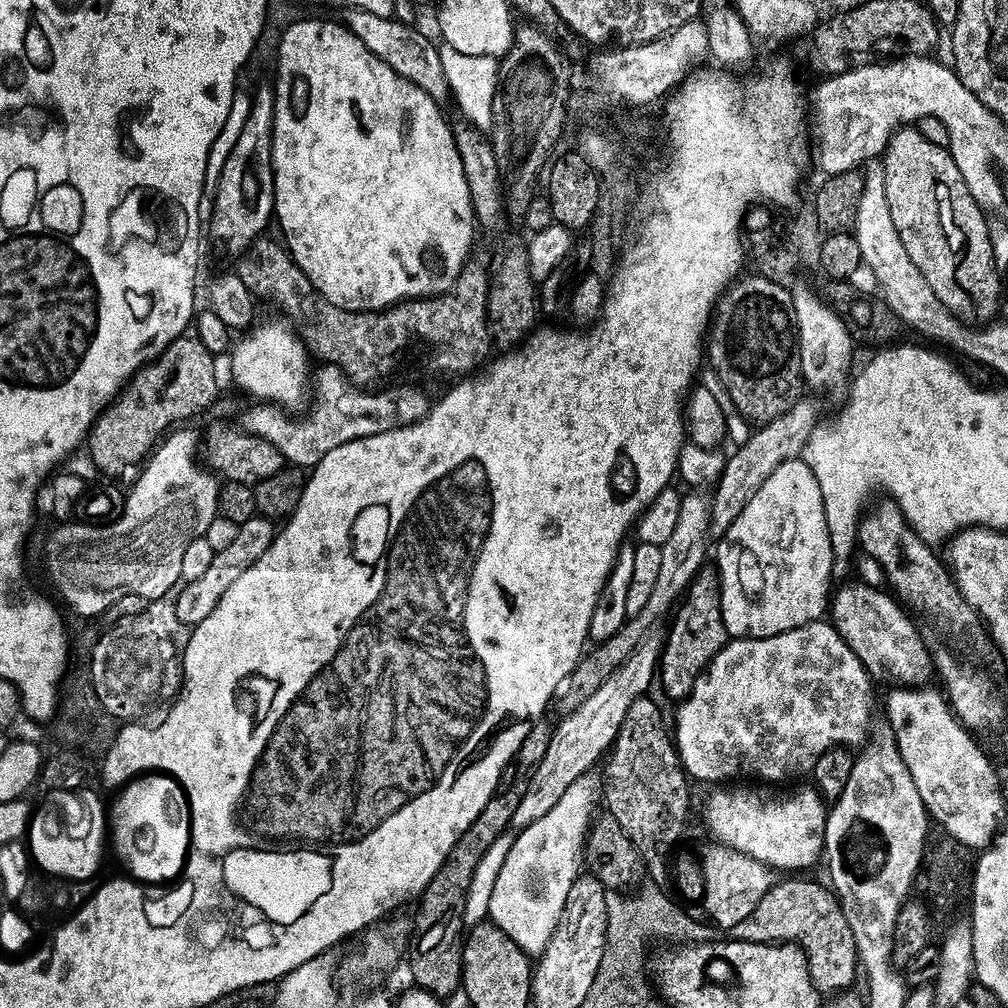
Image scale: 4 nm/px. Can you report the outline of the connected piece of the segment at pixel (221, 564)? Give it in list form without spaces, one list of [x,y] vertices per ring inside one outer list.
[[[259,514],[240,524],[237,537],[225,549],[215,552],[206,573],[192,582],[185,583],[179,589],[177,606],[175,606],[179,623],[184,626],[186,624],[188,628],[200,624],[224,596],[226,590],[234,584],[235,579],[252,568],[254,562],[266,552],[275,533],[275,523]]]

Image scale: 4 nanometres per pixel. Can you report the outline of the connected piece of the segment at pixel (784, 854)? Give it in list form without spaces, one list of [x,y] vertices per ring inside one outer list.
[[[756,786],[760,788],[732,788],[729,792],[716,792],[708,800],[708,805],[704,808],[704,820],[708,823],[708,828],[713,832],[711,834],[717,841],[734,851],[741,852],[749,857],[756,864],[769,864],[772,868],[808,868],[816,859],[820,860],[824,846],[824,821],[826,815],[826,804],[819,792],[811,787],[804,788],[801,792],[767,792],[767,787]]]

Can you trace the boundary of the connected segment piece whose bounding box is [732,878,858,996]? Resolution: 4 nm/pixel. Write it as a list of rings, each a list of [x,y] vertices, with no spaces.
[[[794,878],[774,882],[754,913],[738,923],[732,934],[752,943],[794,943],[801,947],[815,988],[826,996],[849,989],[858,974],[857,948],[846,916],[834,892],[816,882]]]

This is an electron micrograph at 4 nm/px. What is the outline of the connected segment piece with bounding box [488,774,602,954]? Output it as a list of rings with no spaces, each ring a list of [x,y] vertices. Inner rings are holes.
[[[592,774],[578,777],[568,787],[566,794],[562,794],[562,798],[558,798],[558,802],[554,802],[554,806],[550,806],[550,810],[546,810],[542,818],[538,818],[538,822],[519,829],[513,846],[502,863],[497,881],[494,882],[488,912],[491,923],[499,926],[510,938],[514,938],[517,946],[526,953],[543,952],[558,926],[570,888],[582,874],[582,865],[585,863],[585,839],[598,812],[596,803],[599,805],[602,800],[601,785],[598,782],[596,785],[594,777]]]

